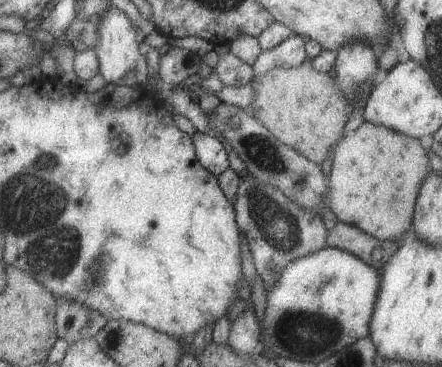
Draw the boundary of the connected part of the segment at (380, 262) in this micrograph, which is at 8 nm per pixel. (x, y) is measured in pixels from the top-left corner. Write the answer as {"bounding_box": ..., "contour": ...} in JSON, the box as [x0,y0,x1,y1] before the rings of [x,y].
{"bounding_box":[326,221,397,271],"contour":[[[337,221],[326,233],[326,246],[350,252],[380,271],[397,250],[397,240],[379,240],[352,224]]]}

